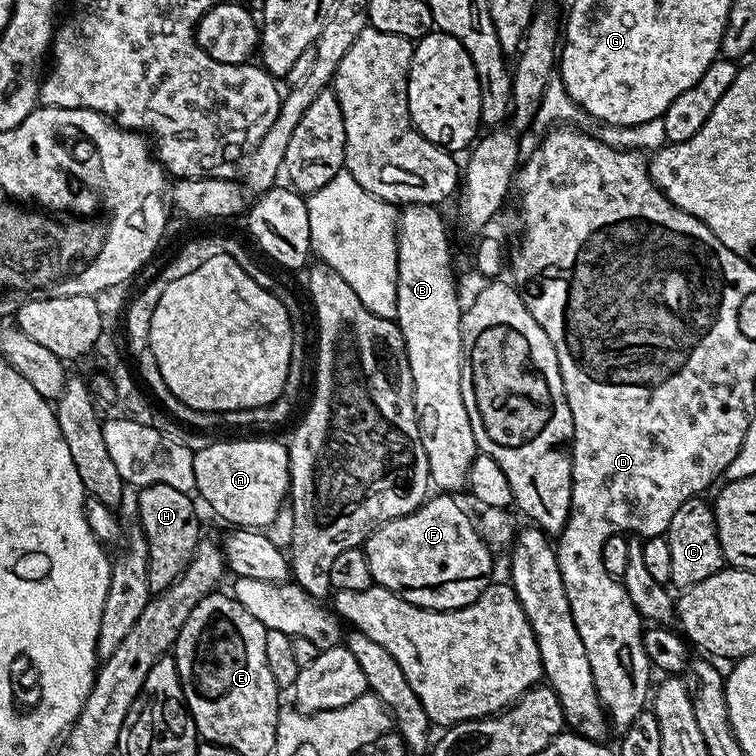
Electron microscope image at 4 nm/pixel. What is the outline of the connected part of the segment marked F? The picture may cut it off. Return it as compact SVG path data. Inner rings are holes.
M452 494L429 495L428 499L410 514L386 522L368 535L362 547L375 587L388 588L398 594L398 598L414 606L433 608L439 612L470 606L488 589L488 585L494 580L493 549L480 537L476 520L464 513L463 506L456 499Z

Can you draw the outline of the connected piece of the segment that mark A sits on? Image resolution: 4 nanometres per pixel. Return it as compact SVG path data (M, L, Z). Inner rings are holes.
M220 440L194 452L194 482L196 492L212 507L216 516L221 516L228 526L238 528L271 529L280 507L285 507L290 496L288 479L288 449L276 440Z

